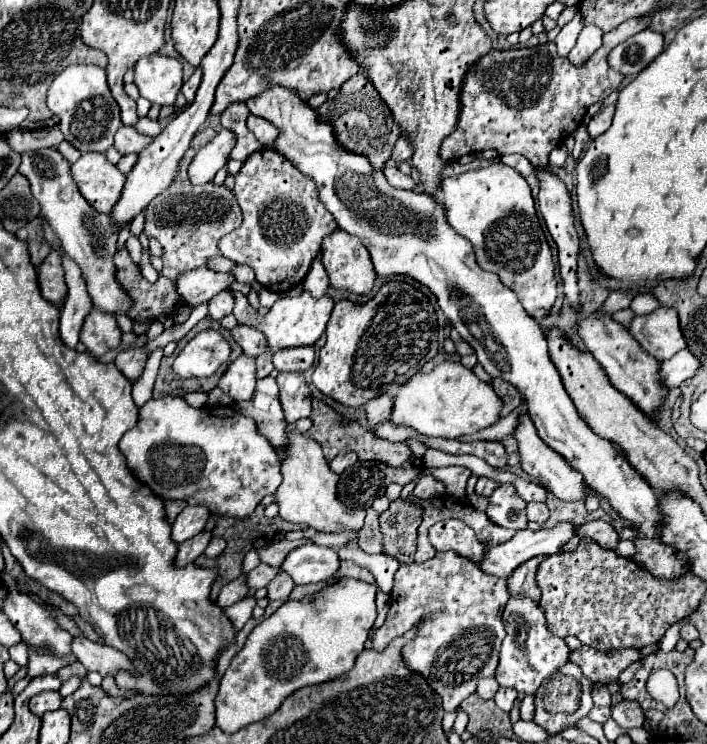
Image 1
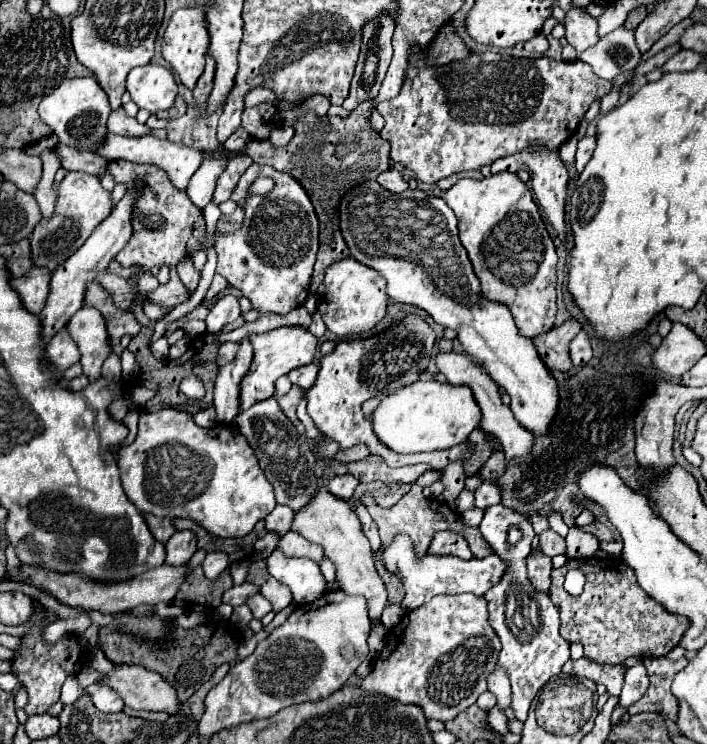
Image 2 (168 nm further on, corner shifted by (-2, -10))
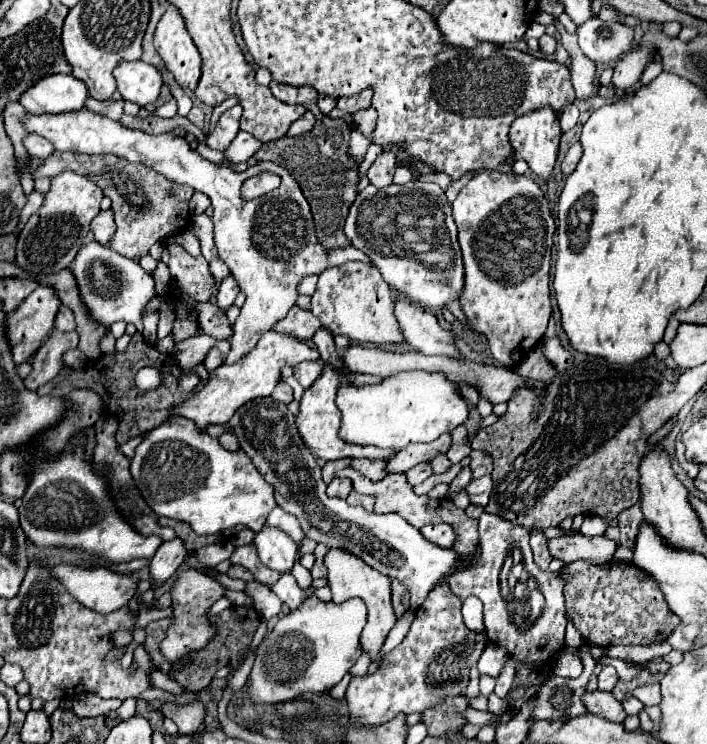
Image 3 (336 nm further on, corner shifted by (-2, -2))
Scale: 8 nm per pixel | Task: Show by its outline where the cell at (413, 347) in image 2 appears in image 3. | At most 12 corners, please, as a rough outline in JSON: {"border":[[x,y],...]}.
{"border":[[325,366],[305,390],[297,430],[319,462],[383,458],[391,450],[339,440],[335,388],[347,372]]}

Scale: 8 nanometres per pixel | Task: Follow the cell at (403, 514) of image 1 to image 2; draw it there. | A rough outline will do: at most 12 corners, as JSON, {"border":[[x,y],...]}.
{"border":[[383,550],[375,568],[387,588],[389,602],[401,602],[405,588],[399,576],[383,566]]}

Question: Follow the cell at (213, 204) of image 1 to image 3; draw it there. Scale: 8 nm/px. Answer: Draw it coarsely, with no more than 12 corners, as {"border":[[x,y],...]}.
{"border":[[53,152],[23,172],[87,176],[113,202],[111,248],[141,258],[187,226],[193,188],[125,158]]}

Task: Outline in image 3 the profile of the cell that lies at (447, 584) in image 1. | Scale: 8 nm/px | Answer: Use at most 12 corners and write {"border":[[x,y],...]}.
{"border":[[447,584],[375,674],[351,678],[351,720],[375,728],[465,694],[487,634]]}

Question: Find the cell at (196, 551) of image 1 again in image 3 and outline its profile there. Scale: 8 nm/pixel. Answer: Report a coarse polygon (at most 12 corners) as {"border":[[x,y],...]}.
{"border":[[59,564],[51,572],[99,614],[127,606],[135,572]]}

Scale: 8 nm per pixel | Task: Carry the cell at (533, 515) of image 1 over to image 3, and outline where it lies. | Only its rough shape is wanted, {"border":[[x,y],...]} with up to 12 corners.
{"border":[[605,536],[553,538],[553,558],[607,564],[617,544]]}

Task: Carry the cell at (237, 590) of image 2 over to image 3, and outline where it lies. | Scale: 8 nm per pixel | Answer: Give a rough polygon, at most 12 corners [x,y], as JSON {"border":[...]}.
{"border":[[193,568],[171,586],[173,622],[159,646],[169,664],[217,636],[217,580]]}

